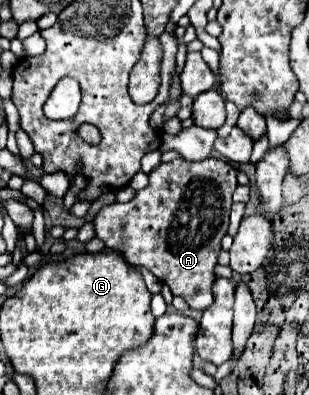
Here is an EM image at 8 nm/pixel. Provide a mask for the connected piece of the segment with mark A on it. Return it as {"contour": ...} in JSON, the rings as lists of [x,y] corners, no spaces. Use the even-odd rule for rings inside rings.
{"contour":[[[175,158],[171,162],[159,164],[155,170],[149,172],[149,184],[137,190],[129,202],[109,204],[97,212],[93,220],[95,234],[105,242],[109,250],[123,254],[123,258],[129,264],[145,266],[163,284],[167,284],[173,294],[183,296],[193,310],[205,310],[213,302],[211,294],[211,286],[215,282],[213,268],[217,266],[221,238],[227,234],[229,210],[233,204],[231,196],[237,186],[237,174],[239,174],[237,168],[219,158],[205,158],[199,162]]]}

